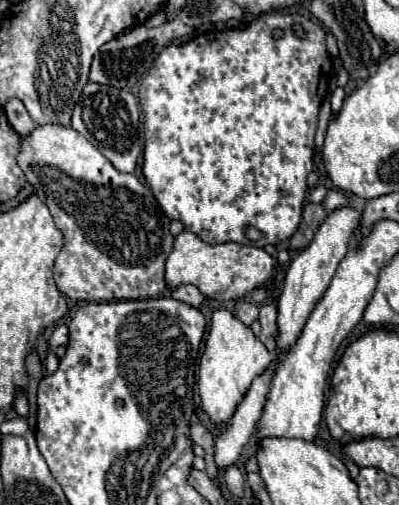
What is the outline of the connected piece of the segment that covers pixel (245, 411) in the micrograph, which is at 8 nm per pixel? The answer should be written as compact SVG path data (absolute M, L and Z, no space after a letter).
M277 359L263 375L259 375L253 381L251 389L247 391L247 397L239 403L223 435L219 435L219 439L215 441L215 463L219 465L219 469L233 465L241 455L243 447L251 441L251 435L255 433L255 425L261 417L261 409L265 405L265 395L269 393L271 387L271 373L275 369L275 363Z

